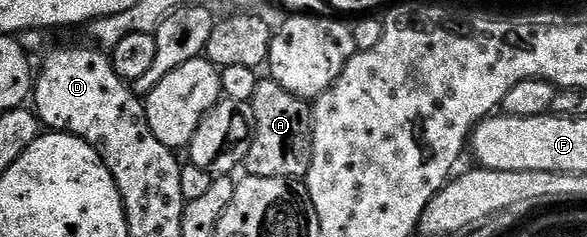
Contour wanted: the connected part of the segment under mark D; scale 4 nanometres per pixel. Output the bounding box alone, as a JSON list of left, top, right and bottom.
[32,48,186,209]

